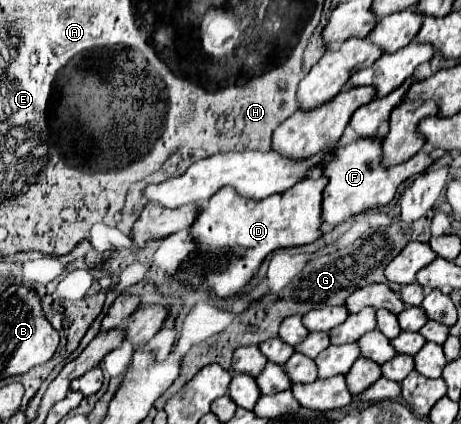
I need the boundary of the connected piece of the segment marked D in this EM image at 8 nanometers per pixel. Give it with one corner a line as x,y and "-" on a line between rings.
307,177
285,193
275,193
275,197
265,197
263,201
245,201
231,187
221,187
207,205
199,207
189,227
197,247
179,265
177,277
191,287
199,287
205,279
215,297
235,297
249,285
269,253
281,247
307,245
321,237
321,197
325,185
327,177

